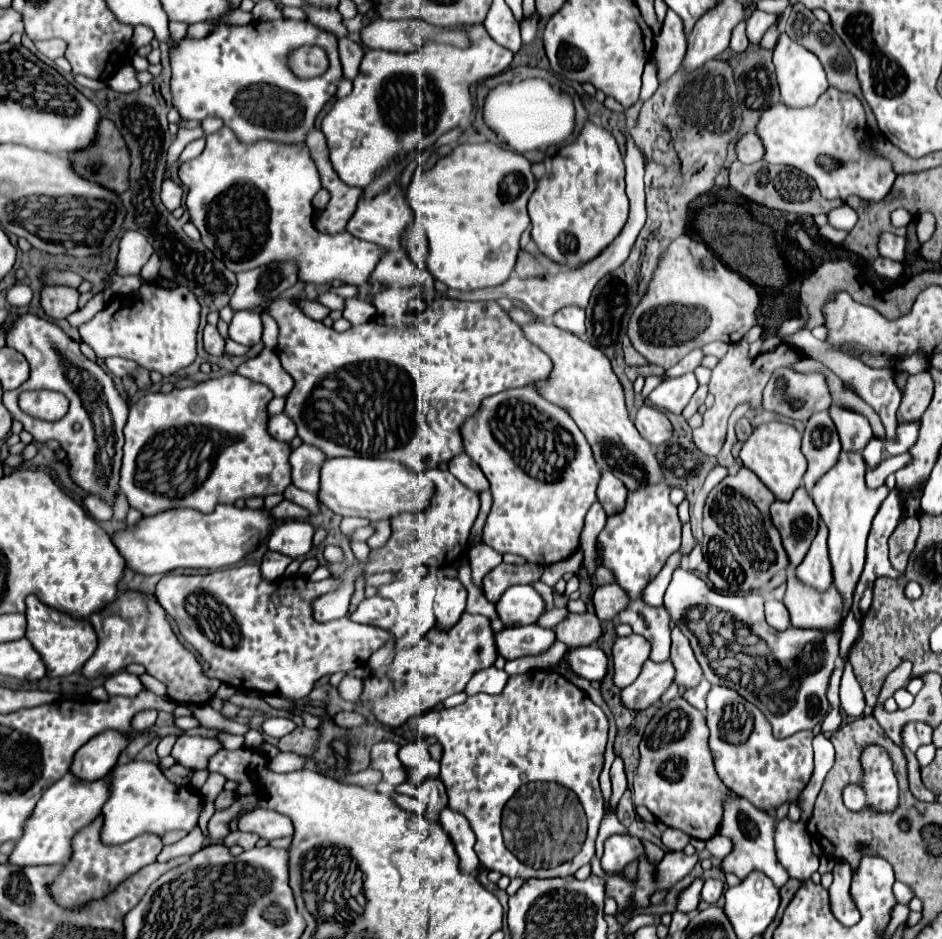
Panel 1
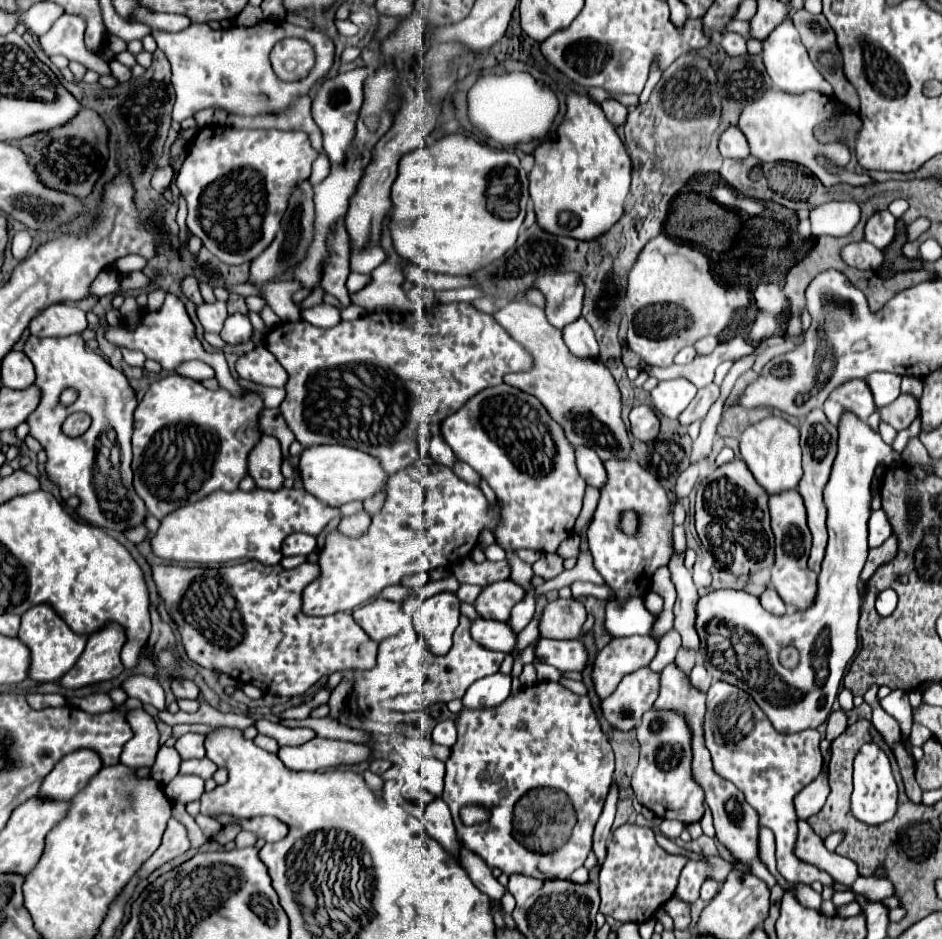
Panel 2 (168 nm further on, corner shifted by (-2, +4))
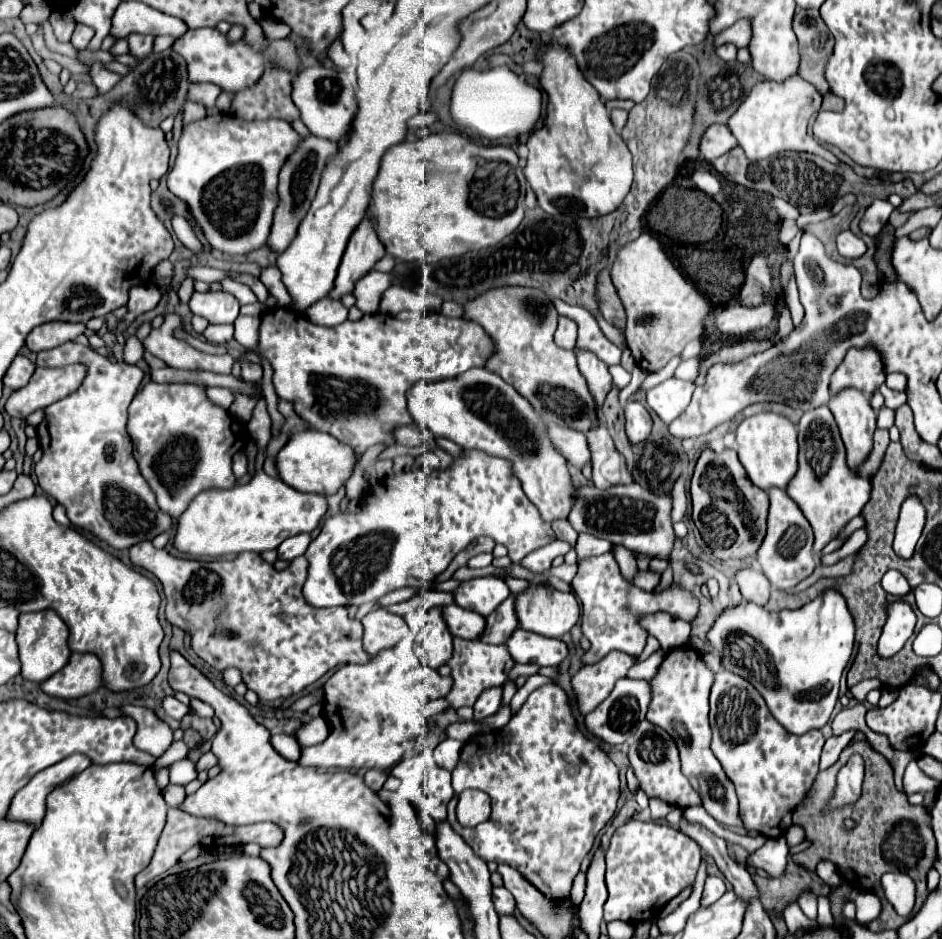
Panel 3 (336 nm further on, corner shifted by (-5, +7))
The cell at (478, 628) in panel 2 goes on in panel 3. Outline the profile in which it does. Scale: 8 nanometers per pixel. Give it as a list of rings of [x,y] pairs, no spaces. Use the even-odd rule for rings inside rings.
[[[458,605],[444,607],[444,619],[452,635],[462,639],[480,639],[486,629],[486,619],[478,613],[468,613],[468,609],[460,609]]]

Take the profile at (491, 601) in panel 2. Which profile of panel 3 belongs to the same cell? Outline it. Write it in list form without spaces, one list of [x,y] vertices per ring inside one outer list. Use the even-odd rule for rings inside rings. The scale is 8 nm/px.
[[[476,577],[470,581],[464,581],[456,591],[456,603],[464,609],[476,611],[484,617],[488,617],[496,607],[510,595],[510,589],[504,579],[498,577]]]

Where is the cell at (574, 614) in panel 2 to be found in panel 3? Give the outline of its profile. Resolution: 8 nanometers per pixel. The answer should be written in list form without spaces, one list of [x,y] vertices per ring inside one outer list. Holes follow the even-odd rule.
[[[536,583],[534,587],[518,595],[516,613],[518,613],[522,629],[544,635],[544,637],[562,637],[580,621],[580,605],[574,593],[562,593],[550,585],[540,585],[540,583]]]

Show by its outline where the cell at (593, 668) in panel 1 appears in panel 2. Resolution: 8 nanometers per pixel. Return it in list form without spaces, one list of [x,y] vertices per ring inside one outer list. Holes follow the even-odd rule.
[[[539,638],[535,644],[535,656],[541,662],[555,666],[559,672],[581,672],[587,662],[585,646],[579,640],[547,640]]]

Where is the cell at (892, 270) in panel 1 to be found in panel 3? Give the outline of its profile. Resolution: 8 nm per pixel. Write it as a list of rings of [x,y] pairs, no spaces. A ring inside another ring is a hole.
[[[842,231],[840,235],[838,235],[838,239],[836,239],[836,243],[838,243],[838,253],[842,255],[842,257],[846,257],[846,259],[858,259],[858,257],[862,257],[862,253],[866,253],[866,243],[860,239],[860,237],[856,237],[852,231]]]

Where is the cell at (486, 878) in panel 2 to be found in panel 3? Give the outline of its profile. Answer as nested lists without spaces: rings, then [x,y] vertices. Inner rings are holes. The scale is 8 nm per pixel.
[[[504,887],[492,889],[492,903],[498,913],[514,913],[514,897]]]

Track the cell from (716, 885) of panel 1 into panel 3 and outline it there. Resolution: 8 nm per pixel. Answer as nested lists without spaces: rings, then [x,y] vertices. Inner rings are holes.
[[[708,875],[704,883],[704,893],[702,893],[702,905],[712,905],[720,895],[726,893],[726,885],[720,877]]]

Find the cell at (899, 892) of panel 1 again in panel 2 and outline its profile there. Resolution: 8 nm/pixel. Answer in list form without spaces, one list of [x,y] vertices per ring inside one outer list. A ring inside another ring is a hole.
[[[859,876],[851,884],[851,890],[855,894],[865,896],[867,900],[883,900],[887,896],[893,896],[893,884],[889,884],[885,878],[877,878],[877,876],[871,876],[871,878]]]

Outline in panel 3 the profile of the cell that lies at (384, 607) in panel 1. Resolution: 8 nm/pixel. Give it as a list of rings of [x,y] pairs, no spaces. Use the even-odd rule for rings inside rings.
[[[378,607],[368,615],[364,615],[362,625],[364,625],[364,649],[370,655],[394,647],[408,633],[406,621],[384,607]]]

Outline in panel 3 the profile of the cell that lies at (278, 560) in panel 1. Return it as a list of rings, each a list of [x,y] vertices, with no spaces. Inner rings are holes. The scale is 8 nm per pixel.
[[[260,399],[247,424],[249,433],[258,445],[256,477],[252,477],[252,481],[248,481],[246,485],[236,485],[232,489],[206,489],[204,493],[200,493],[178,519],[174,547],[180,553],[194,557],[215,557],[214,559],[236,556],[244,551],[264,553],[276,549],[284,539],[298,533],[312,533],[320,525],[320,519],[328,511],[328,501],[324,495],[300,493],[284,481],[268,477],[263,471],[266,445],[272,436],[271,424],[266,401]],[[234,515],[242,517],[244,523],[238,523],[238,517],[234,521]],[[236,531],[240,531],[240,535],[236,535]]]

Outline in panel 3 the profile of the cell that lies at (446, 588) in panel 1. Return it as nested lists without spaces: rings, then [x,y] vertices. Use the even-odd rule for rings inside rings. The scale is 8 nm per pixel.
[[[432,607],[426,613],[426,625],[418,635],[420,649],[426,657],[426,665],[438,669],[452,657],[452,635],[444,625],[444,617],[440,617],[442,607]]]

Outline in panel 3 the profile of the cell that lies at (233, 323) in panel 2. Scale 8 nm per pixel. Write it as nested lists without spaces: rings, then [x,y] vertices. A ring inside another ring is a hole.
[[[208,325],[204,337],[210,343],[228,343],[234,339],[234,325]]]

